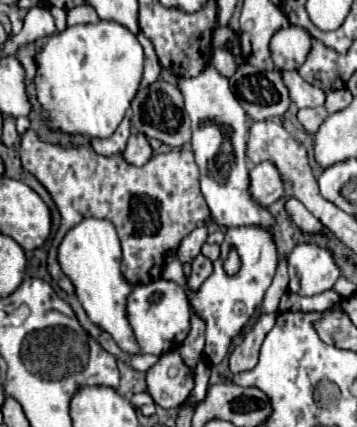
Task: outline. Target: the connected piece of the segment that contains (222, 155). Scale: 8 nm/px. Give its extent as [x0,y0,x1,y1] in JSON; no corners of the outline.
[178,66,274,230]

